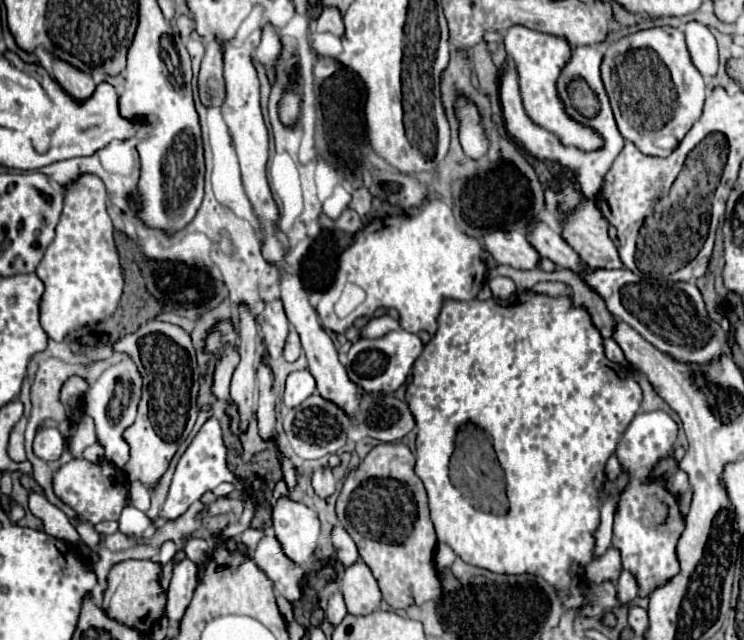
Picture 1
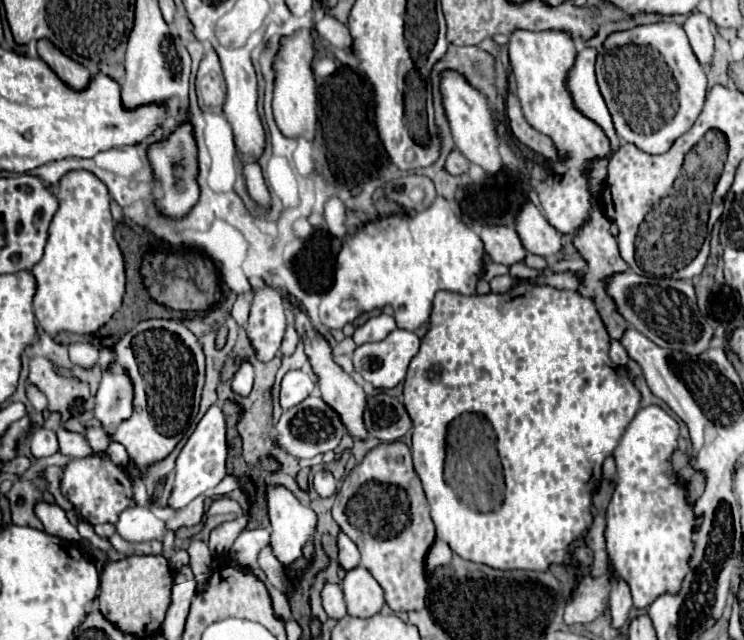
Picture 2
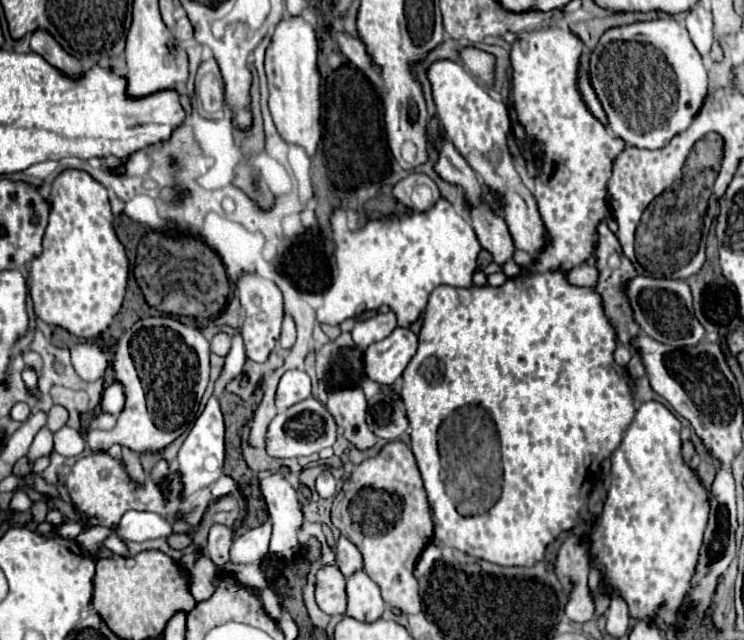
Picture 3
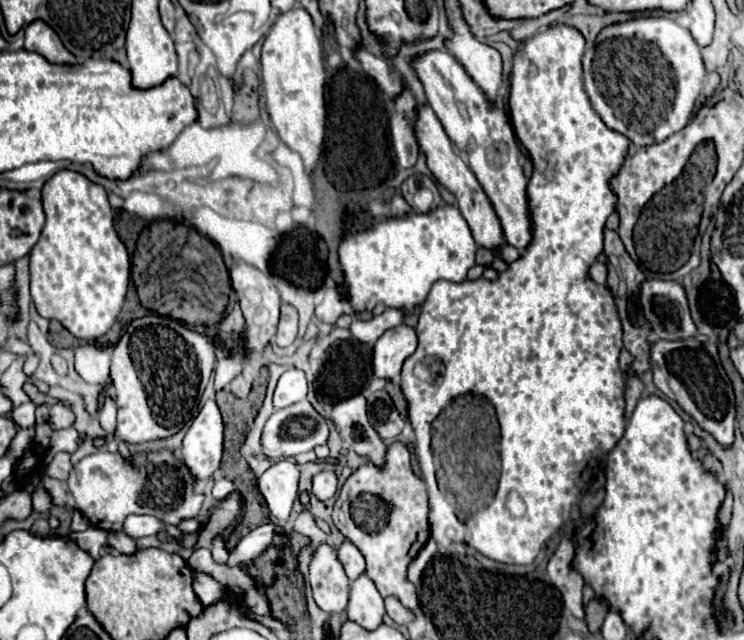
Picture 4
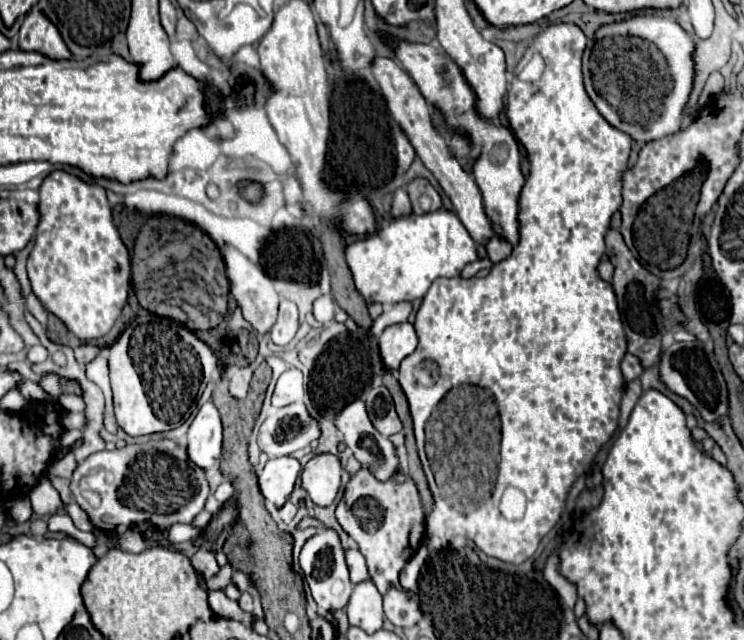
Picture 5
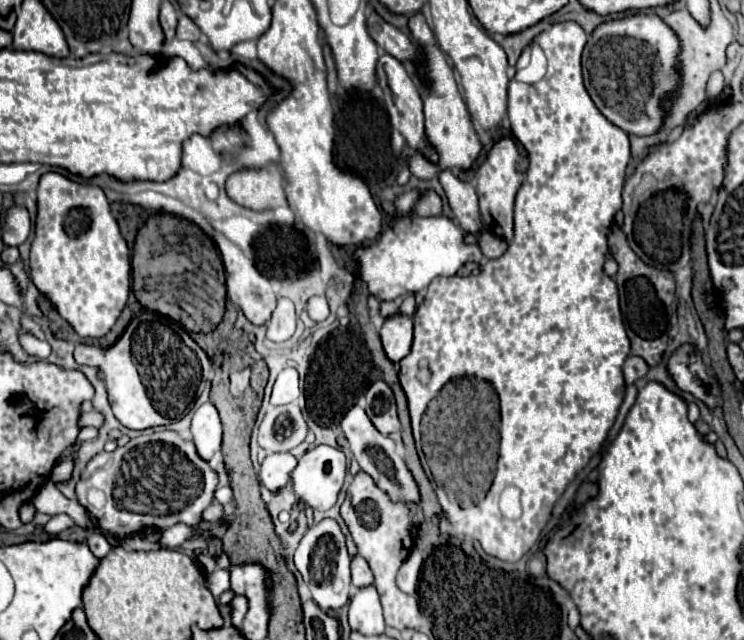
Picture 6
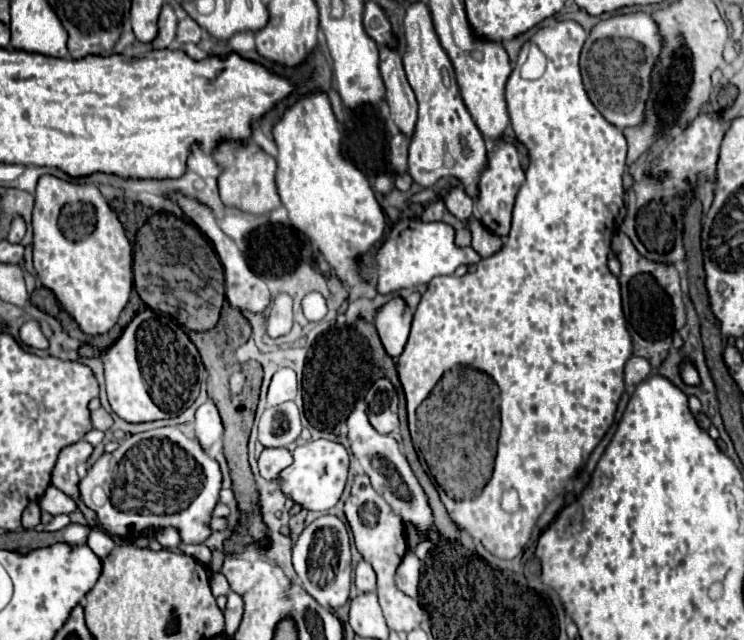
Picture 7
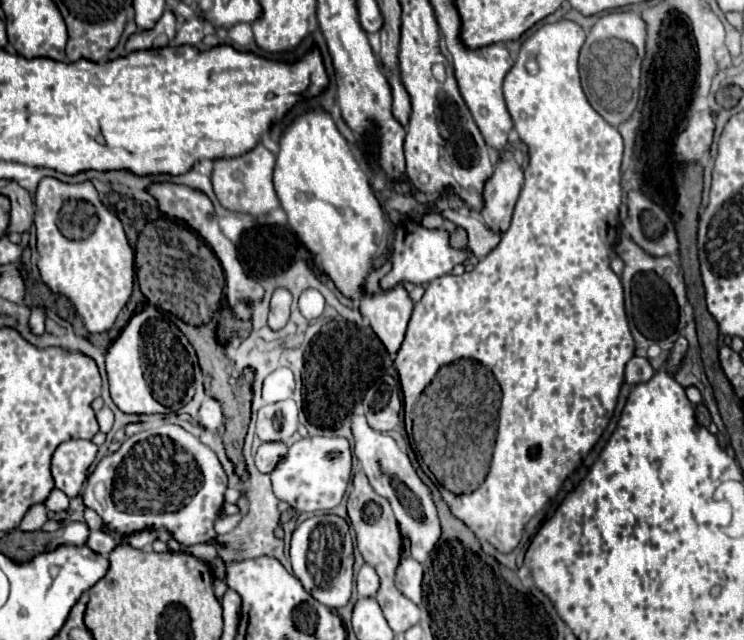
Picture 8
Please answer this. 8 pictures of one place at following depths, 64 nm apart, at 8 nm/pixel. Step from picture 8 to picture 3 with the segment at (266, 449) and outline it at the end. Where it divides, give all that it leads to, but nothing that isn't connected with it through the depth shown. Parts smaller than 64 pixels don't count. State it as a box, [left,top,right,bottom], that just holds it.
[260,468,304,560]

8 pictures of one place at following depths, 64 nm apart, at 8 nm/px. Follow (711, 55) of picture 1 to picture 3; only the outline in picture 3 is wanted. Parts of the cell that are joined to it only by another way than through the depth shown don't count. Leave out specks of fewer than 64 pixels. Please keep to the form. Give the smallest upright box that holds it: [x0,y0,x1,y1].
[686,6,714,58]

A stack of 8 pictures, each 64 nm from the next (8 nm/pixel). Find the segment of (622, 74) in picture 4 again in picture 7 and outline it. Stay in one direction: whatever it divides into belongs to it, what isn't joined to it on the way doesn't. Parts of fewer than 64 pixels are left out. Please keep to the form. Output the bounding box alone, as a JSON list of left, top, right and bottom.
[580,12,664,128]

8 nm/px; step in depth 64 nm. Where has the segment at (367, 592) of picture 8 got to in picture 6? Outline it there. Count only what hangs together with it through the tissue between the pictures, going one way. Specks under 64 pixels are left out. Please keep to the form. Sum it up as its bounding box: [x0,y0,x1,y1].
[350,554,374,588]

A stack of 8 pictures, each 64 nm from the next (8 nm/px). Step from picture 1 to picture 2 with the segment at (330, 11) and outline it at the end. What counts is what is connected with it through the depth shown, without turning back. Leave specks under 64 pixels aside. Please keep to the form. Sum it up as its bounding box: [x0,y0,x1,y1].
[316,14,352,50]

